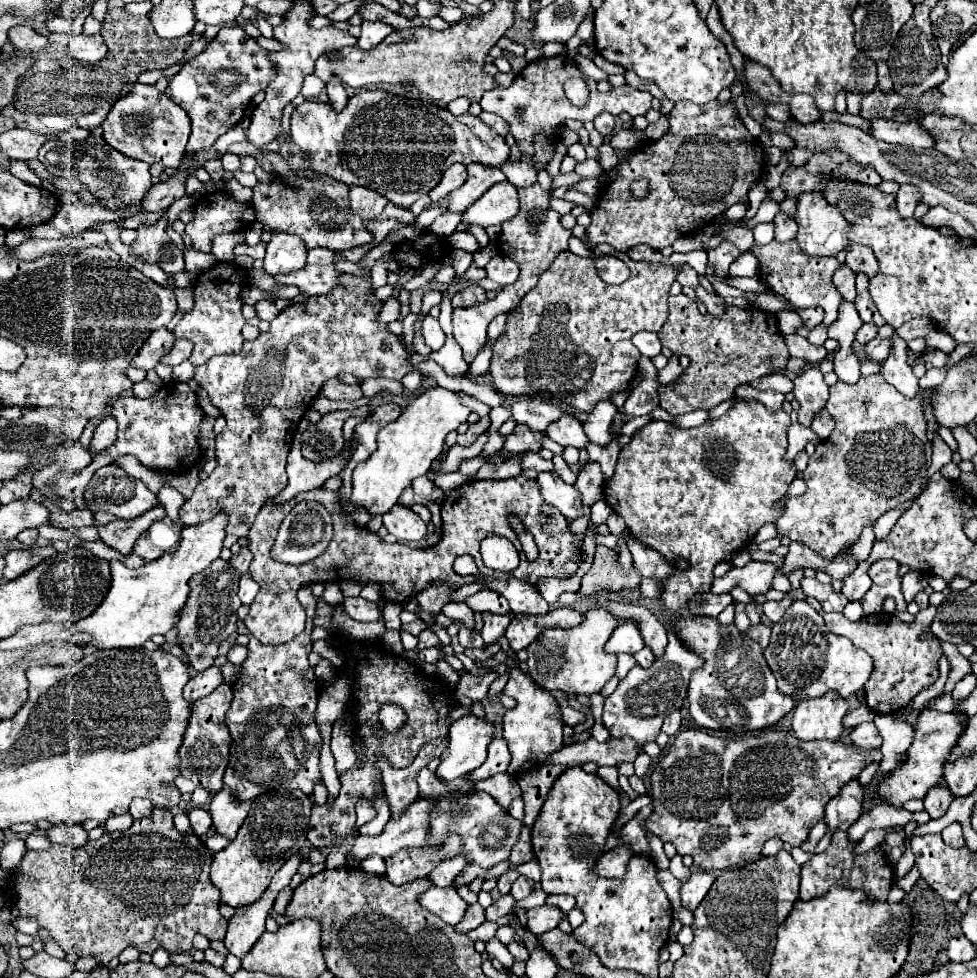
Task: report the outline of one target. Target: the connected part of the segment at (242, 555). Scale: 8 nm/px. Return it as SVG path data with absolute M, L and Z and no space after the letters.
M243 546L241 548L241 552L239 554L235 554L235 556L231 556L231 566L239 572L239 574L245 574L247 572L247 568L249 568L249 562L251 562L251 552Z

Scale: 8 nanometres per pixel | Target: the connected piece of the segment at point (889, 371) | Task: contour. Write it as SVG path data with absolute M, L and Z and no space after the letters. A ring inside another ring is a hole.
M893 332L891 340L891 354L883 364L883 378L895 386L901 394L905 396L915 396L915 390L919 390L917 378L911 372L909 366L909 356L907 356L907 344L903 338L897 336L897 332Z

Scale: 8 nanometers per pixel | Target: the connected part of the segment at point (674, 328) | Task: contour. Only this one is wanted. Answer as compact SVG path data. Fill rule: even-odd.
M685 294L669 296L669 316L663 328L657 332L661 344L671 348L675 356L689 356L691 364L683 370L683 378L675 384L659 388L661 408L679 416L699 408L711 410L723 400L733 398L733 390L741 384L749 384L759 376L785 368L789 358L783 334L777 328L775 316L757 308L727 306L721 318L711 314L701 316L697 304ZM703 358L703 362L699 362Z

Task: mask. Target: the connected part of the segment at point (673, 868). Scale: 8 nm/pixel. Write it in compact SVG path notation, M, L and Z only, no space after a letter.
M677 854L677 856L671 860L671 864L669 864L669 872L671 872L677 880L681 880L681 882L683 882L683 880L687 880L687 876L689 876L689 872L691 872L691 870L683 866L681 856Z

